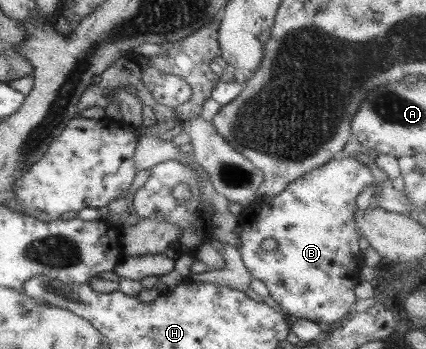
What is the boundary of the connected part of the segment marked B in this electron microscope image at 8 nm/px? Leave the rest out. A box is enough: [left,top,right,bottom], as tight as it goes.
[237,156,377,327]

